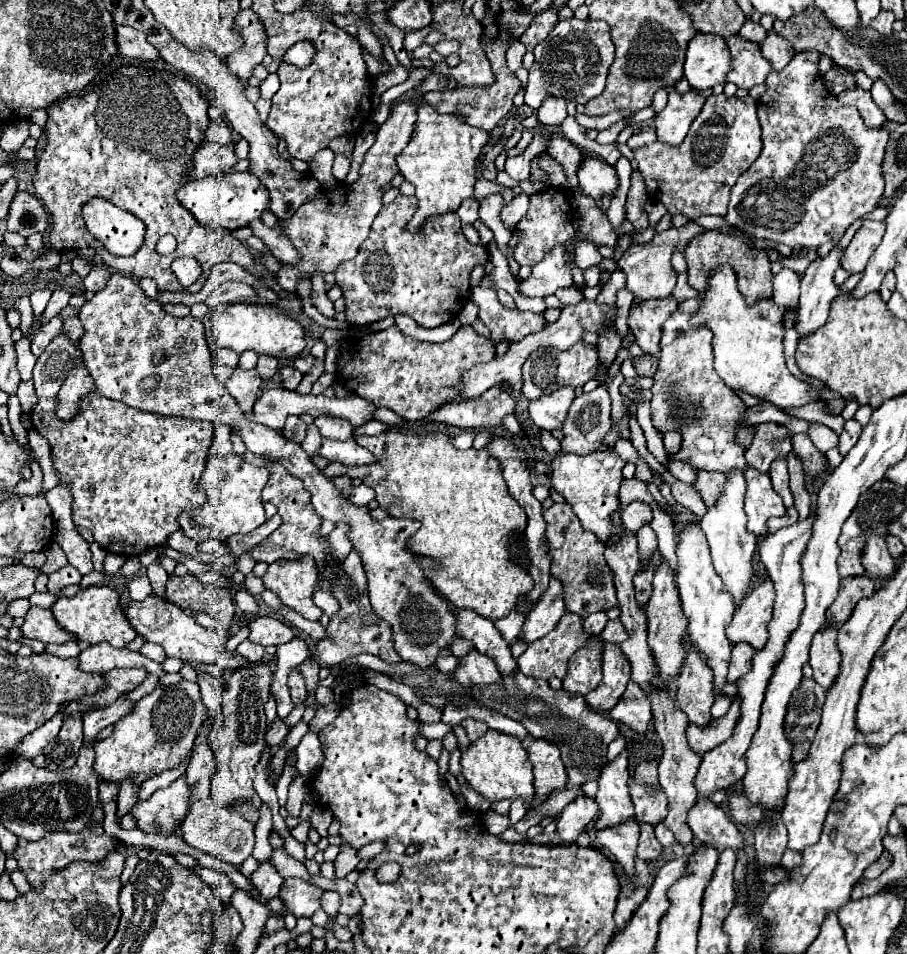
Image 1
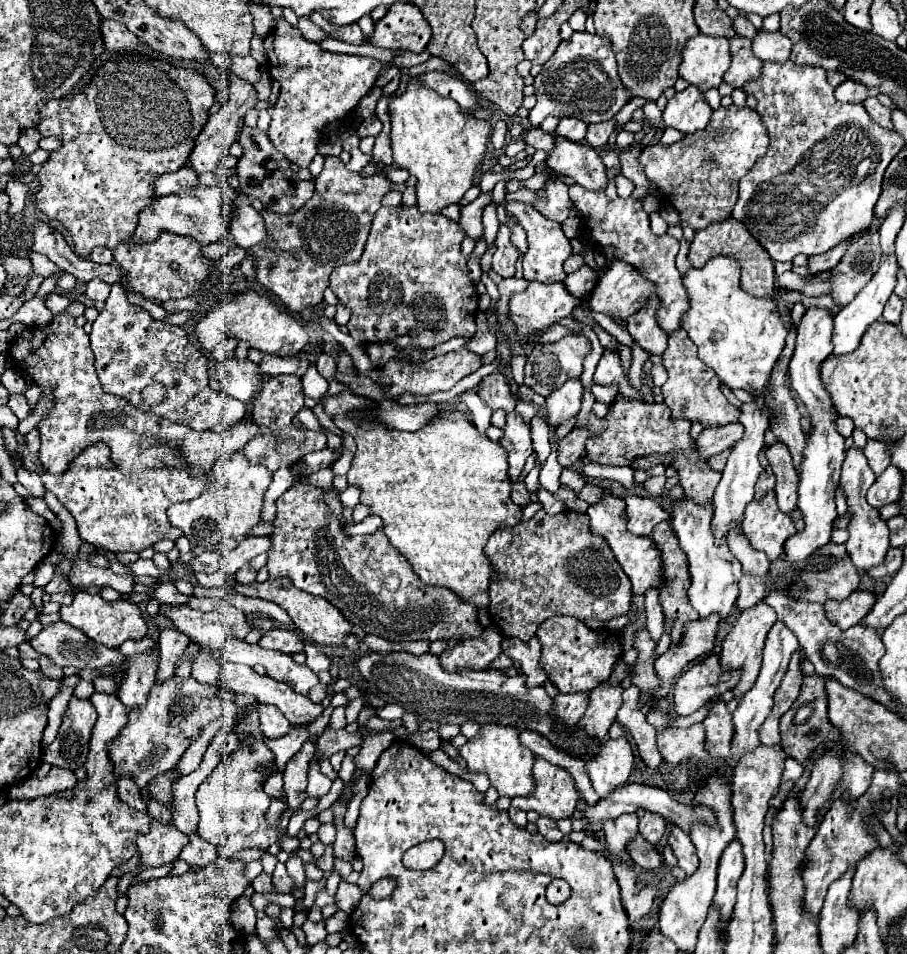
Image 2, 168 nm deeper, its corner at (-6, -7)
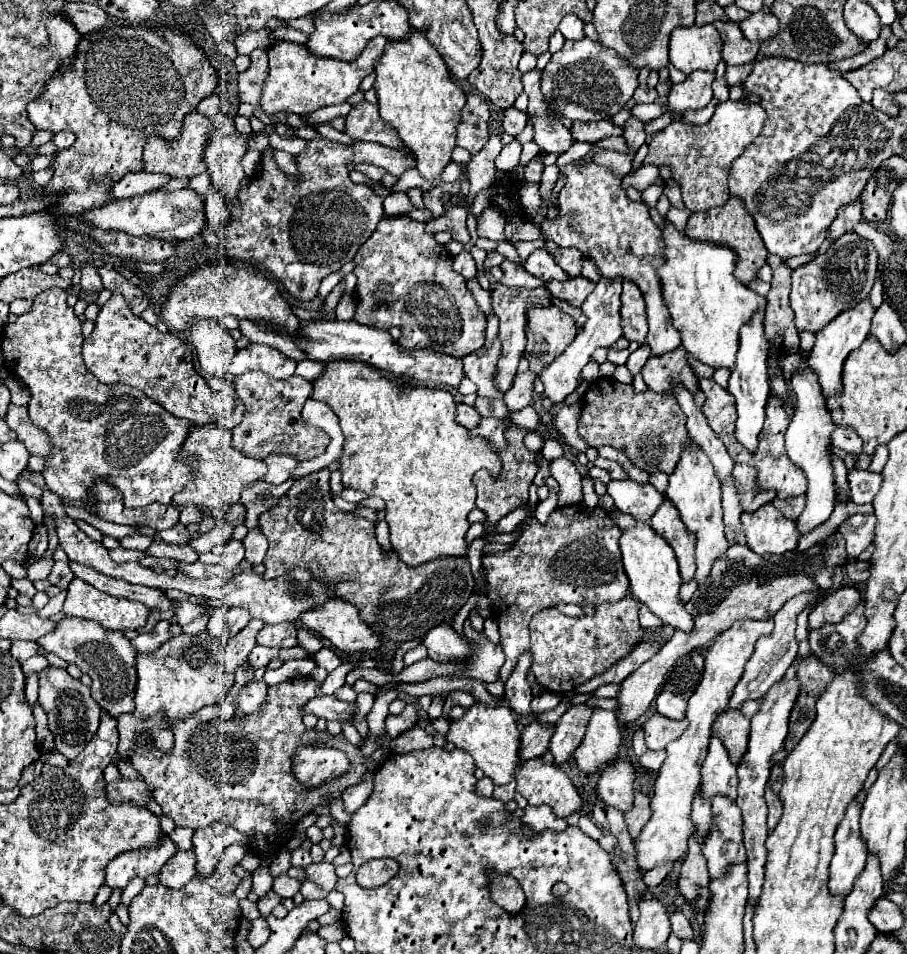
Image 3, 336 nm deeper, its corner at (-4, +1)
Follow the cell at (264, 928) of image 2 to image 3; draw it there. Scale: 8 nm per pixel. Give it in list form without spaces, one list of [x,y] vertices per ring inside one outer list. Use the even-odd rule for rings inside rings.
[[[240,900],[240,908],[242,908],[242,916],[246,916],[248,920],[256,920],[256,918],[260,918],[260,910],[258,910],[258,904],[256,904],[256,902]]]

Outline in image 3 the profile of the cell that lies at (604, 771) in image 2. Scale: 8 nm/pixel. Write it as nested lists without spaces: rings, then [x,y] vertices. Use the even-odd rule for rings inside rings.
[[[596,710],[588,722],[588,732],[582,744],[574,752],[578,770],[586,776],[600,774],[620,750],[622,726],[616,724],[616,714],[608,710]]]

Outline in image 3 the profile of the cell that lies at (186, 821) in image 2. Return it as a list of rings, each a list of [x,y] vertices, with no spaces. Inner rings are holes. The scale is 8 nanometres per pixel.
[[[174,830],[174,832],[170,832],[170,838],[178,846],[178,850],[190,850],[192,848],[192,834],[194,834],[194,830]]]

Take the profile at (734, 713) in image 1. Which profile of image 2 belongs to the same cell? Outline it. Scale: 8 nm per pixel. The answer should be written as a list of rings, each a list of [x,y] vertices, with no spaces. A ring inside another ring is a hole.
[[[692,724],[688,728],[666,728],[658,732],[658,750],[670,764],[678,764],[690,756],[696,756],[698,760],[708,758],[708,752],[704,750],[702,724]]]

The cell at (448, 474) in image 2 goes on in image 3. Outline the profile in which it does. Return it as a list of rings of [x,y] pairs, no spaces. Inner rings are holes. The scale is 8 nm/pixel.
[[[330,360],[326,362],[326,372],[314,382],[314,392],[312,398],[314,400],[322,400],[326,402],[332,412],[338,416],[340,420],[340,428],[344,432],[344,452],[340,456],[340,470],[342,470],[342,484],[350,486],[354,490],[362,490],[366,496],[378,496],[386,502],[386,522],[390,526],[390,542],[392,548],[396,548],[398,556],[408,564],[408,566],[416,566],[416,564],[424,564],[428,560],[438,560],[444,556],[466,556],[468,550],[468,542],[466,542],[466,532],[468,532],[468,512],[472,508],[476,508],[476,486],[472,484],[472,478],[478,470],[488,470],[492,472],[492,476],[498,476],[500,472],[500,456],[498,452],[492,448],[490,440],[482,440],[480,436],[470,436],[468,428],[464,428],[462,424],[456,422],[456,402],[454,396],[448,390],[440,390],[440,388],[428,388],[428,386],[408,386],[398,382],[398,380],[390,380],[386,376],[378,374],[378,368],[372,368],[364,362],[356,362],[356,360]]]

